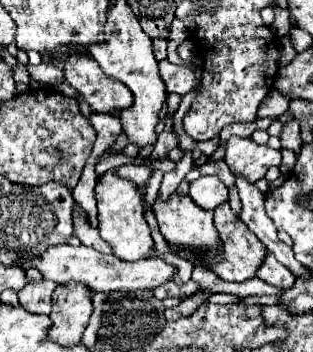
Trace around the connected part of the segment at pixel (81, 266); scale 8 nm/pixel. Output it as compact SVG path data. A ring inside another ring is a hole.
M50 246L44 254L32 258L32 262L20 262L22 270L36 268L42 278L52 280L56 284L68 284L68 282L82 282L92 292L112 292L112 290L154 290L162 286L164 282L170 282L176 274L176 268L162 258L144 258L140 262L124 262L116 260L114 256L100 254L88 246Z

